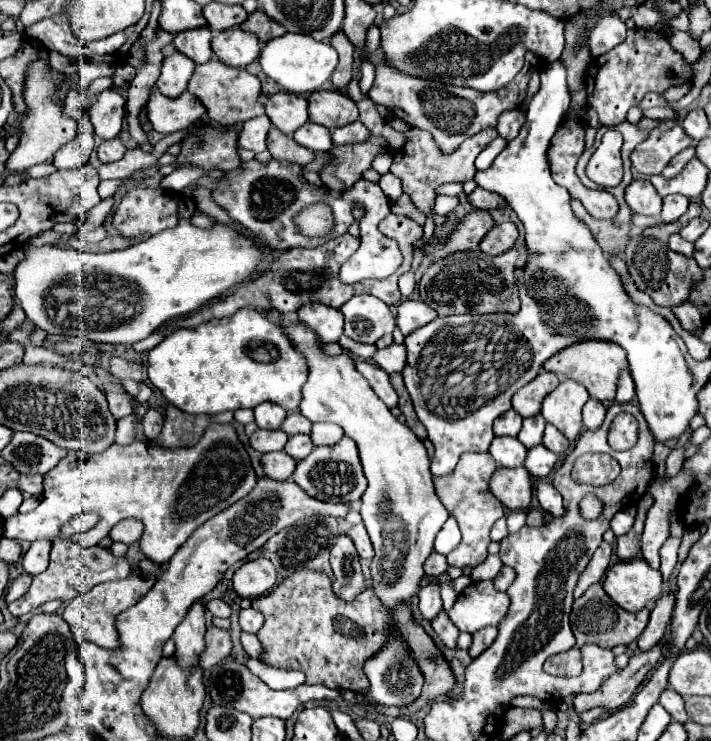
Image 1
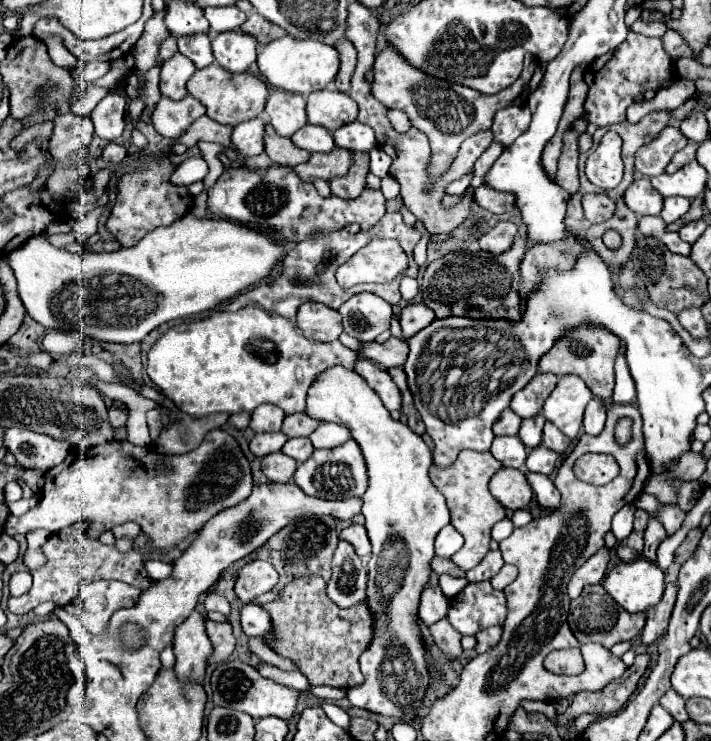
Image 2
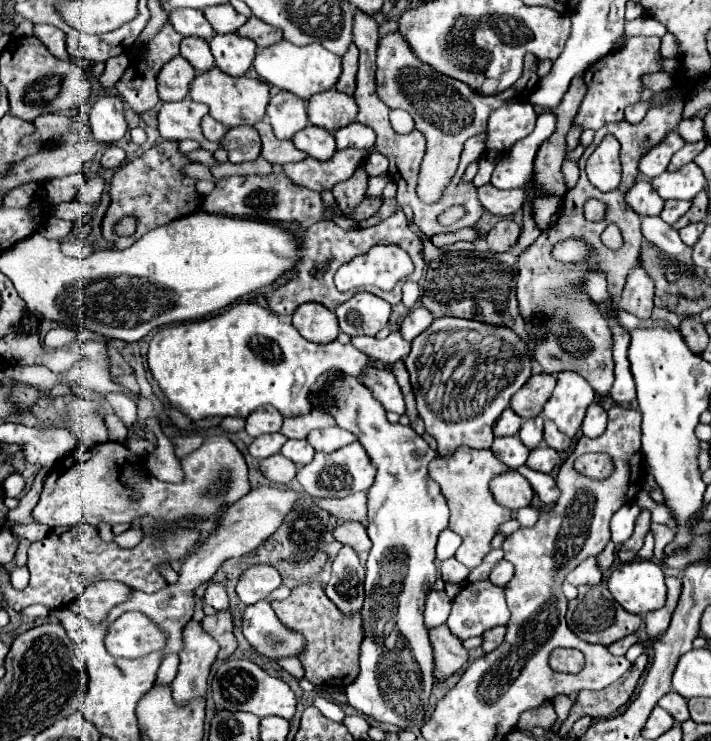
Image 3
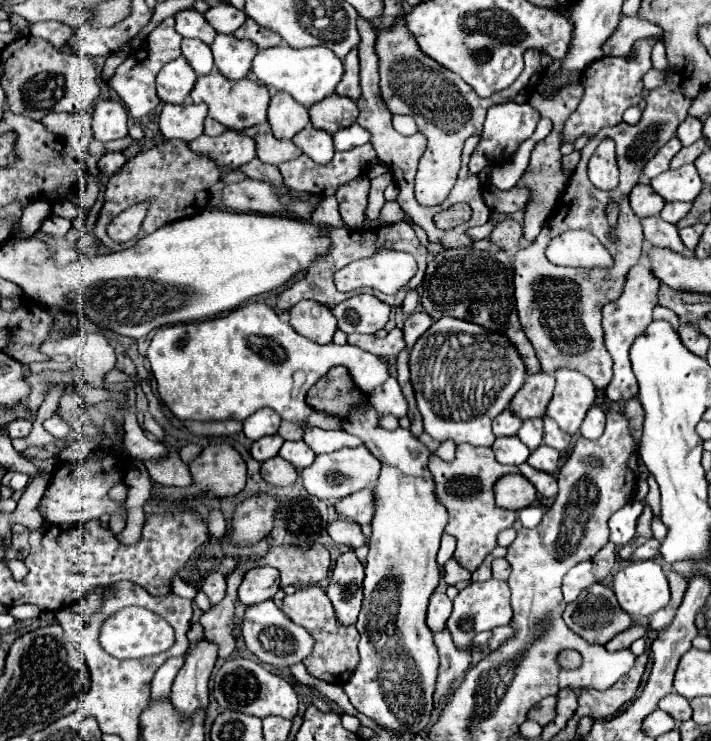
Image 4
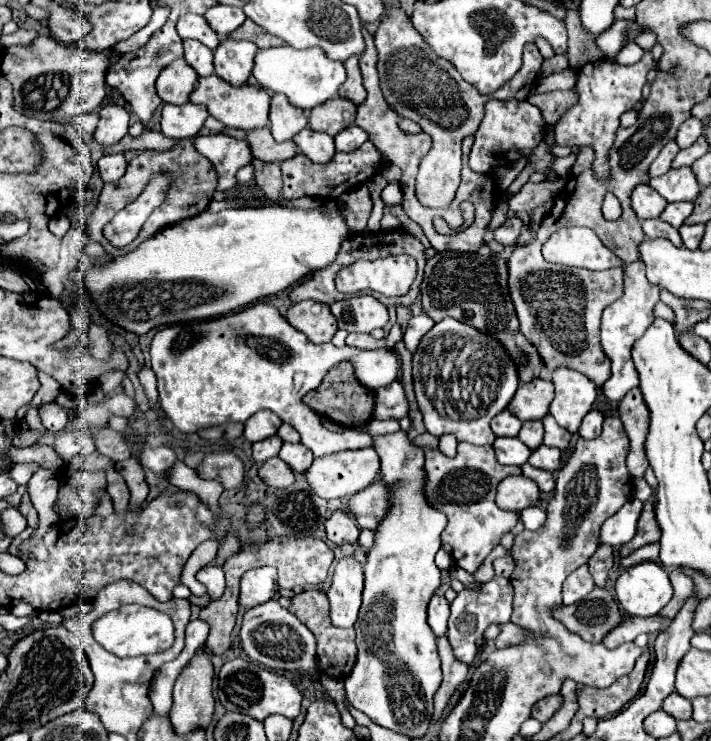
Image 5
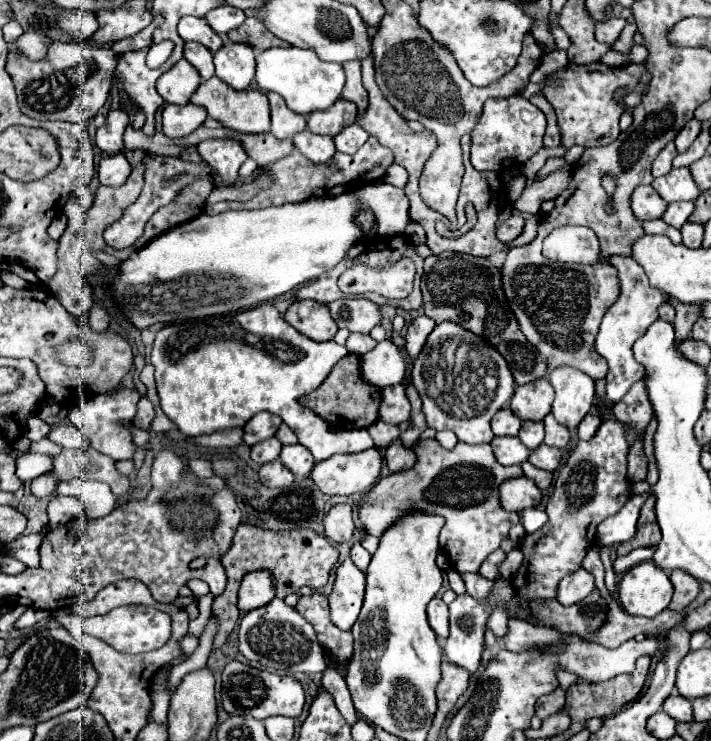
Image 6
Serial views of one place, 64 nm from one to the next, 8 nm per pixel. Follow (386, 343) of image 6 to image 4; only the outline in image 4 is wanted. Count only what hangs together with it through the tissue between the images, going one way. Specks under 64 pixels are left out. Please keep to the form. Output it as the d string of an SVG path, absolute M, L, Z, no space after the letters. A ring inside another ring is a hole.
M246 302L240 308L228 312L226 316L202 320L202 322L188 322L188 324L176 324L176 326L162 326L148 348L148 362L150 371L156 378L158 394L162 402L170 408L170 412L178 420L246 420L250 414L254 414L258 408L274 408L282 420L290 422L304 422L306 416L312 412L312 408L306 404L304 396L308 388L324 376L332 366L344 366L350 376L354 378L354 384L362 392L370 392L374 386L382 384L388 378L388 368L382 362L382 358L360 350L358 346L344 344L338 346L334 342L330 344L316 344L308 338L300 336L290 324L282 322L278 314L268 308L262 302ZM308 426L306 432L312 434L304 434L304 442L316 452L316 454L324 454L324 452L334 452L346 446L360 446L362 440L358 436L348 434L346 430L320 430L320 428L312 428Z

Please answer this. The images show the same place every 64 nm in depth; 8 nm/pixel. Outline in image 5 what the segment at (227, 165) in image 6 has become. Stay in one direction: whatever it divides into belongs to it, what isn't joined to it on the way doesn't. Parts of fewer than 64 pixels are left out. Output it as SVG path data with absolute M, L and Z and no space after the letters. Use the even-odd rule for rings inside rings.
M226 134L198 136L194 148L204 154L218 172L218 192L230 192L236 186L236 172L250 164L252 150L246 140L238 140Z

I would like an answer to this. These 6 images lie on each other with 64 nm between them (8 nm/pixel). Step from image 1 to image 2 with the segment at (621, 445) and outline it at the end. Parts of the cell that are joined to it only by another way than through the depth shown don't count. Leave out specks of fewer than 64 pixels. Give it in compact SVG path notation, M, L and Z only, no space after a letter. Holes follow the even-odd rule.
M620 418L616 424L616 442L626 444L630 440L630 430L632 430L632 420L630 418Z

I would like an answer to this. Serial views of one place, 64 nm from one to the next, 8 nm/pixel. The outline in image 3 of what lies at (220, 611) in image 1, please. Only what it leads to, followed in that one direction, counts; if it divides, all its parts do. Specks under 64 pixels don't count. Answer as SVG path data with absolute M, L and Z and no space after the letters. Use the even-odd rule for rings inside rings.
M208 586L204 600L206 600L206 604L210 604L214 610L228 610L228 608L230 608L224 586Z

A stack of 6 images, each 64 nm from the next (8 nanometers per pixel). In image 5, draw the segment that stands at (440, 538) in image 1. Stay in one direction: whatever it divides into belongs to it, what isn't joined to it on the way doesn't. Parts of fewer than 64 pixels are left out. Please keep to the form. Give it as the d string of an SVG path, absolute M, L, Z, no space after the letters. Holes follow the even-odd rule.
M442 544L442 548L436 554L436 566L440 570L448 570L452 564L452 546L450 544Z

